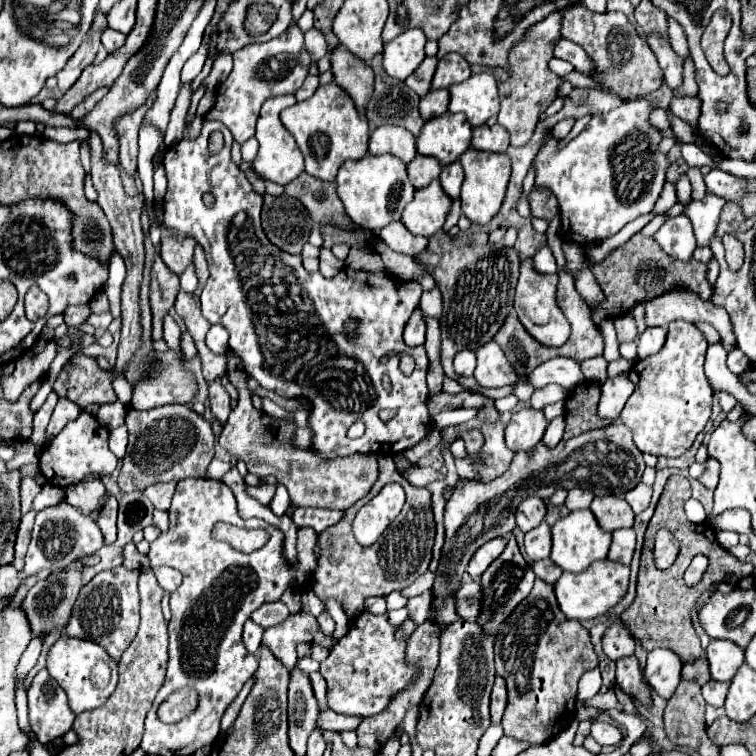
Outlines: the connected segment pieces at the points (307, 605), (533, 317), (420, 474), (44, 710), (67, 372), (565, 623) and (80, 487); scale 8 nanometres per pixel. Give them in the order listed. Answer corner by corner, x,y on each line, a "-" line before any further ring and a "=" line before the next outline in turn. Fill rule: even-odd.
312,590
301,594
301,611
307,611
318,617
324,611
324,605
=
532,258
522,260
520,278
516,284
514,308
516,308
516,314
518,314
518,320
522,322
522,326
544,346
562,346
570,336
570,324
564,318
562,310
556,306
556,298
554,298
556,284
558,284
558,274
540,274
534,268
=
414,464
410,470
406,470
402,476
408,478
414,486
426,486
426,484
432,482
432,480
444,478
440,472
436,472
436,470
432,470
432,468
420,468
420,466
416,466
416,464
=
46,668
34,676
28,688
28,710
30,728
36,734
38,742
44,746
54,738
64,736
76,718
68,706
66,692
48,674
=
74,356
70,368
62,368
54,390
58,396
68,396
81,409
90,404
100,402
116,402
112,382
116,372
106,372
96,366
96,362
88,356
-
96,396
100,396
96,400
=
536,578
530,596
500,626
494,652
496,674
508,684
508,706
502,718
504,734
532,746
554,740
574,720
580,676
598,666
588,630
578,620
562,616
554,586
=
102,480
80,482
66,490
66,502
80,508
82,512
88,512
98,506
98,502
104,498
104,494
106,494
106,488
104,488

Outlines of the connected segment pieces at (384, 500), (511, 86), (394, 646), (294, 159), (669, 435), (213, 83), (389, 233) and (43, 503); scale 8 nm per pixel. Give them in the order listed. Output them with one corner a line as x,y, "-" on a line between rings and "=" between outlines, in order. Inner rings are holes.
386,484
368,504
360,508
360,512
352,524
353,534
362,546
371,546
392,524
394,516
402,510
406,494
400,484
=
554,12
546,16
542,22
532,24
526,32
526,38
522,38
510,50
508,78
498,84
500,104
502,104
498,114
498,124
508,130
512,146
524,146
530,140
540,114
556,100
558,88
564,82
560,76
550,72
548,68
548,62
554,58
554,46
562,38
560,28
562,28
562,12
=
362,612
356,620
364,620
364,624
354,624
352,620
346,636
330,650
328,660
322,662
322,676
328,682
328,706
334,712
346,716
372,716
386,708
390,696
410,684
416,670
406,664
406,642
394,638
396,628
388,624
386,614
374,616
-
328,676
334,678
332,684
=
292,94
276,96
276,98
266,100
262,104
258,126
256,126
256,138
260,142
260,152
258,152
258,156
256,156
252,166
262,178
268,178
268,180
272,180
276,184
282,184
282,186
292,182
294,178
298,178
304,172
304,156
302,156
296,140
292,138
292,134
280,122
280,112
284,108
288,108
288,106
294,106
294,104
296,104
296,98
=
676,320
668,324
664,348
632,366
630,380
636,384
636,390
628,398
620,420
632,430
640,452
670,458
682,456
706,426
712,410
712,388
702,372
706,348
708,342
694,324
=
222,54
218,56
218,60
214,60
210,74
202,80
200,86
204,86
206,90
216,90
218,84
222,84
222,80
226,80
226,76
232,70
232,54
=
394,222
382,228
380,238
384,240
386,246
390,246
394,252
400,252
400,254
416,256
428,248
428,238
412,234
402,222
=
44,486
42,488
42,492
34,498
34,502
32,502
32,510
34,512
40,512
42,508
48,508
48,506
54,506
54,504
58,504
58,502
62,502
62,498
64,498
64,490
62,488
56,488
56,486

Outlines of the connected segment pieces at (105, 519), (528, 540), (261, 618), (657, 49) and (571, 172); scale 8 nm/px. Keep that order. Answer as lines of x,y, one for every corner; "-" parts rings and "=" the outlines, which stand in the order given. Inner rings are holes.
108,496
104,502
104,508
96,520
104,534
104,542
112,544
116,540
116,516
118,516
118,502
114,496
=
542,522
538,528
526,532
524,546
526,546
526,554
532,562
548,558
550,556
550,544
552,544
550,526
546,522
=
270,602
270,604
262,604
256,612
252,612
252,620
262,626
264,630
276,624
282,624
286,618
290,616
290,610
286,608
286,604
282,602
=
650,34
648,44
654,50
654,54
658,58
658,64
662,68
662,72
664,72
664,84
670,90
678,88
682,84
682,70
684,70
682,60
678,58
678,54
668,44
664,44
658,34
=
630,100
624,102
607,113
595,115
590,124
572,138
564,148
558,148
559,140
548,132
544,136
543,143
536,154
532,165
535,168
535,186
550,190
560,204
560,216
562,216
562,240
564,242
576,242
576,244
592,244
600,242
608,236
614,236
622,226
626,226
630,220
648,214
656,202
656,198
662,192
664,180
666,180
666,156
658,150
660,136
654,126
648,122
648,114
652,110
652,102
646,100
-
642,182
642,190
634,190

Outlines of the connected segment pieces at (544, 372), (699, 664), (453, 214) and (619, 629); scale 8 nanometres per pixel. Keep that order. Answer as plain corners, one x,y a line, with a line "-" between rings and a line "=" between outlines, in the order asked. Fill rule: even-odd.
558,356
554,360
540,364
522,380
534,384
534,388
544,388
548,384
560,384
566,390
570,390
570,388
574,388
574,384
582,384
582,380
586,380
586,378
582,374
578,360
=
706,658
686,662
682,666
682,680
692,680
692,682
698,682
700,686
706,684
710,680
710,670
706,664
=
459,199
453,200
452,208
446,217
443,230
449,233
450,229
457,225
460,217
462,216
461,202
=
616,620
604,634
602,646
604,646
604,654
610,660
620,660
622,656
630,656
634,654
634,638
630,636
630,632
624,628
624,624
620,624
620,620
-
618,622
618,624
616,624

